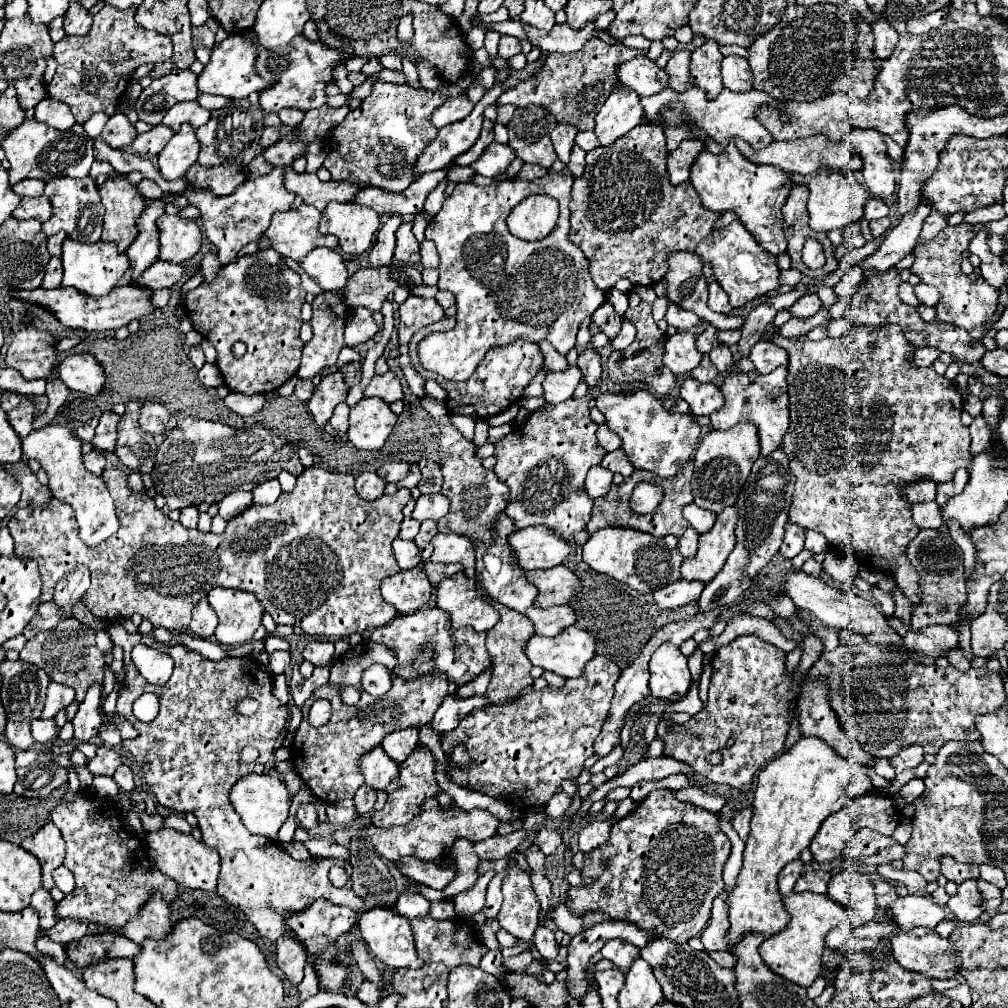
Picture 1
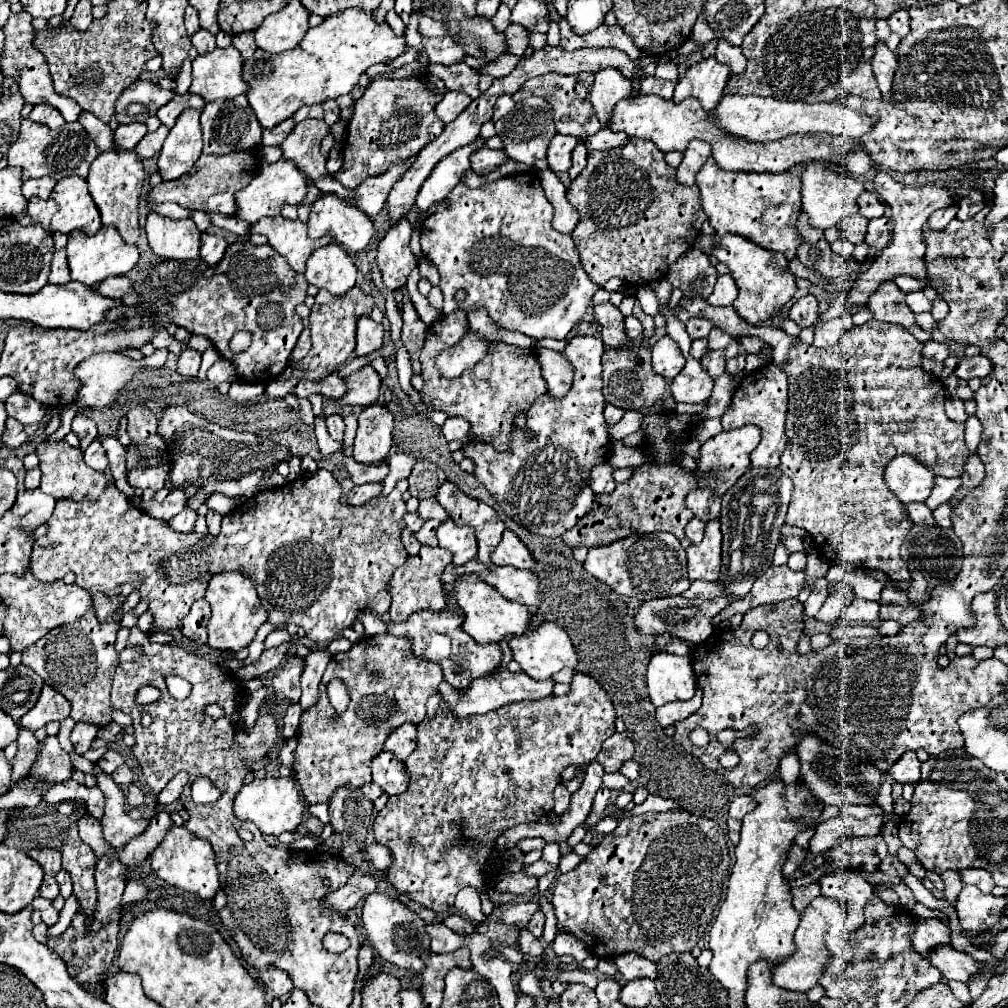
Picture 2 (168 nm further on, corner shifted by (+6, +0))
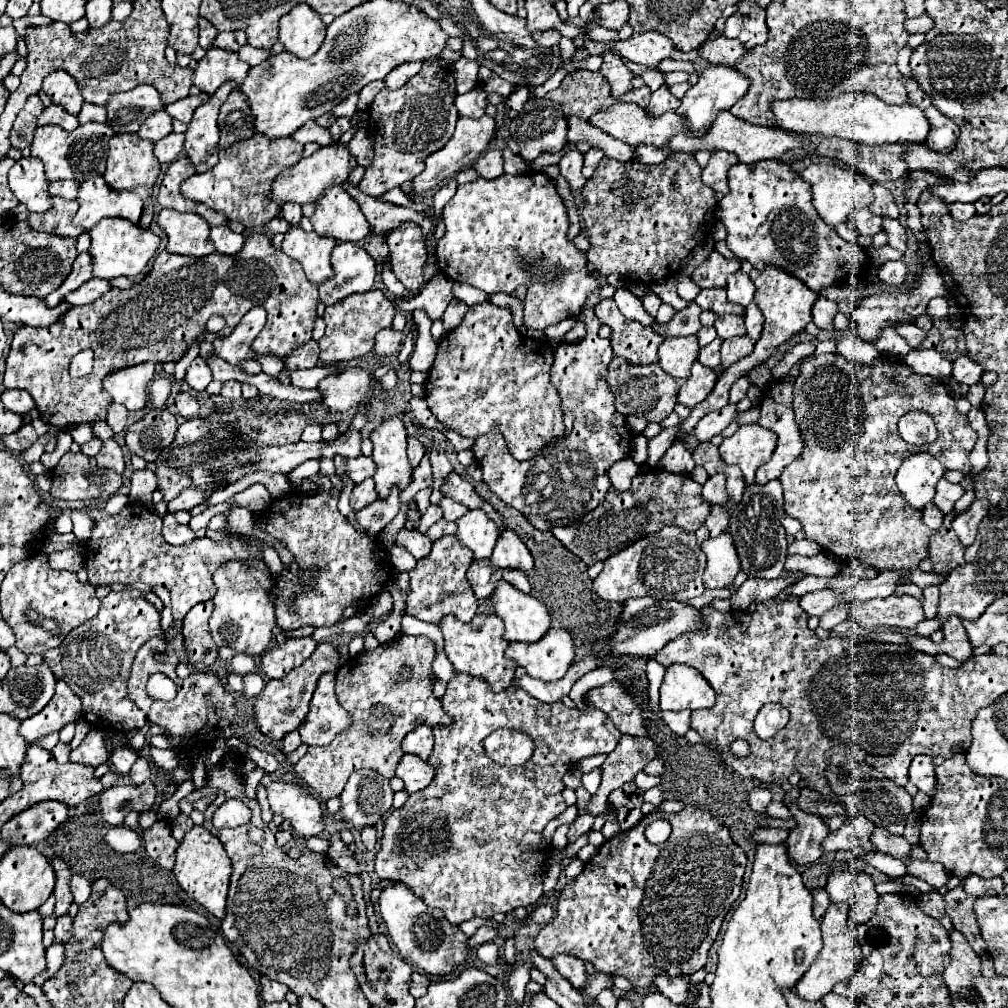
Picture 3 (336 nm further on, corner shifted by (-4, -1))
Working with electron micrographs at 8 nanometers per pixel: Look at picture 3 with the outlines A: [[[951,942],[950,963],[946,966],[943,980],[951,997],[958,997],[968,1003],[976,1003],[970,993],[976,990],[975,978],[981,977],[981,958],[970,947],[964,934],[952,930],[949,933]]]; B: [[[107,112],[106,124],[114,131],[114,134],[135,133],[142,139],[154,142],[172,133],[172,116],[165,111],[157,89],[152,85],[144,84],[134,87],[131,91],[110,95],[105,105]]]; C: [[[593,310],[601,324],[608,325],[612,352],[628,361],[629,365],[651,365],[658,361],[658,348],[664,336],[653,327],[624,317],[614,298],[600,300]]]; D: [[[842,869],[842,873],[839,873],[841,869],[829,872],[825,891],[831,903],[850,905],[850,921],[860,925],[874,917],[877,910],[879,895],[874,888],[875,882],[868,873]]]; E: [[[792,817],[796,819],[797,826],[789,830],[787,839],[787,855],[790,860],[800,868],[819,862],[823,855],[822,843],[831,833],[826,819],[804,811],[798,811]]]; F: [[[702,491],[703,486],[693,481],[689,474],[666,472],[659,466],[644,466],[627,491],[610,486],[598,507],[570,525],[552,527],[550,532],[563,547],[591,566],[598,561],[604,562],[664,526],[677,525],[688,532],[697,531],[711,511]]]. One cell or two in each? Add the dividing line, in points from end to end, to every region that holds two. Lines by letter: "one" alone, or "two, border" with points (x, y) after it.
A: one
B: two, border (164, 108), (152, 112), (141, 123), (137, 130), (138, 133)
C: one
D: one
E: one
F: one

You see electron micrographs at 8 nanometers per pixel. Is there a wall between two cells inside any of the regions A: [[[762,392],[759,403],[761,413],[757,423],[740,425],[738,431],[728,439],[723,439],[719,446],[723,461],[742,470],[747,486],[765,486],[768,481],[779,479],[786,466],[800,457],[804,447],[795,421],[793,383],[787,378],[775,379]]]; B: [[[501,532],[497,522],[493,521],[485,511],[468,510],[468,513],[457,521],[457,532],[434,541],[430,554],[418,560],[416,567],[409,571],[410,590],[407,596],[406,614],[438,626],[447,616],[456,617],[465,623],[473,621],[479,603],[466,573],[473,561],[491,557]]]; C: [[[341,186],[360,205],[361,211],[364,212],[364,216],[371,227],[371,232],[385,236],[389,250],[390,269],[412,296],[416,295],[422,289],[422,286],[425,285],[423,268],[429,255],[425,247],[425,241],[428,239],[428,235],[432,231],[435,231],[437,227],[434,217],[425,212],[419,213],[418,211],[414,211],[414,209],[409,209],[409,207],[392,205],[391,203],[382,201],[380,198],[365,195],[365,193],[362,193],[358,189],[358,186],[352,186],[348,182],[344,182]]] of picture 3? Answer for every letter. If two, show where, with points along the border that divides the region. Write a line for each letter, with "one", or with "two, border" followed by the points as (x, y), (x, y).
A: two, border (757, 423), (768, 428), (776, 436), (776, 444), (769, 460), (756, 470), (756, 483)
B: two, border (455, 534), (473, 553), (475, 559)
C: two, border (384, 235), (402, 221), (413, 221), (419, 226), (424, 242)

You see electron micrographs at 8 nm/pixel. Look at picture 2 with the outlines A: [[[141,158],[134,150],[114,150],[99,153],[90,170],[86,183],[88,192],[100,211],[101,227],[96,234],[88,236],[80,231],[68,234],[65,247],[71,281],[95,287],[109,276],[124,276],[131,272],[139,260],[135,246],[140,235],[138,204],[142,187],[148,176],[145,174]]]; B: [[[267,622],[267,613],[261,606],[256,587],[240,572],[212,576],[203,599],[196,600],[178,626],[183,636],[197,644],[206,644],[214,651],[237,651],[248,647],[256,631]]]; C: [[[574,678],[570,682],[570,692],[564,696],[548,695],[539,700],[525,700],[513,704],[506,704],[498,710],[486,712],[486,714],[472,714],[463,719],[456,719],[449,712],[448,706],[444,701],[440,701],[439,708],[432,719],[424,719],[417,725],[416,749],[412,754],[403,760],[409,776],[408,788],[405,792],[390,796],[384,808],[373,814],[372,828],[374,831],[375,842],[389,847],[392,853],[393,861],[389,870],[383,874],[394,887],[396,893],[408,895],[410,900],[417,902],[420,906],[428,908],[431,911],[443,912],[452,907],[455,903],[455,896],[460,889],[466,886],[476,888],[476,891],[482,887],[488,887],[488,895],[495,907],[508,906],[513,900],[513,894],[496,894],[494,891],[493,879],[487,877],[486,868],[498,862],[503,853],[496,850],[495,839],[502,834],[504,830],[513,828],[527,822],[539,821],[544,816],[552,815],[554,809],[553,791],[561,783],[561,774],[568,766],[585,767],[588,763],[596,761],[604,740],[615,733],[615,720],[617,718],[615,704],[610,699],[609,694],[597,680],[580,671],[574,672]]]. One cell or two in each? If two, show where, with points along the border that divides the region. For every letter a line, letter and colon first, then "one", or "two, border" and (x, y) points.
A: two, border (101, 227), (111, 225), (126, 243), (134, 245)
B: two, border (203, 599), (210, 609), (210, 615), (206, 624), (207, 642)
C: one

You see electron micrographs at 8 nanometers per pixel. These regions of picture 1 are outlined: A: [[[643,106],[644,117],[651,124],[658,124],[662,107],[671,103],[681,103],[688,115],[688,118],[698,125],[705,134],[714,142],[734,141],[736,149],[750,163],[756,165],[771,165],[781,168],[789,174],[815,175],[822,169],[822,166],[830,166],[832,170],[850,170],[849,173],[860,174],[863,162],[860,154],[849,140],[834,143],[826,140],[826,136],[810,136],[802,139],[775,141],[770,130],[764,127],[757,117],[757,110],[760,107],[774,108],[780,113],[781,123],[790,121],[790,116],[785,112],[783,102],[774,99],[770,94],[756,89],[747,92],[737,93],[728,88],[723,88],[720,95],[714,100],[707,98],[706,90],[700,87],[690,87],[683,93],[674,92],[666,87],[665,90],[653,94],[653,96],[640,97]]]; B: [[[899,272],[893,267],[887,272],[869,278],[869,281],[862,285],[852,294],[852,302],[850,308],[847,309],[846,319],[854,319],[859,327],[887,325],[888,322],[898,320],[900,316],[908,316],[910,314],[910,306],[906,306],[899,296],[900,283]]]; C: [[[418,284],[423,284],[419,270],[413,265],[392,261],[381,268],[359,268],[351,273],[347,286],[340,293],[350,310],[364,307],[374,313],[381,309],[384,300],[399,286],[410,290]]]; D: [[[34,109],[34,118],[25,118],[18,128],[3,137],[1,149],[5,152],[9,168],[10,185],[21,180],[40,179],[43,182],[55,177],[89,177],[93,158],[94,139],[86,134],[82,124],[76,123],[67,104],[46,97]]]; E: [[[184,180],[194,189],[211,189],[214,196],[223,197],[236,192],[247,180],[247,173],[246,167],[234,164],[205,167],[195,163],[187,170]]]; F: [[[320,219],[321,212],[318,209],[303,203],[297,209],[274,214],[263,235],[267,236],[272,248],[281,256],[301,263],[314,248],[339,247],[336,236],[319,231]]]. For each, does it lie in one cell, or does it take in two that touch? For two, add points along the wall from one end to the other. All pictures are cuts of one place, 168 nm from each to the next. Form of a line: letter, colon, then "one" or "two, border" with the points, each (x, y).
A: two, border (732, 140), (740, 138), (754, 149), (761, 149), (775, 141)
B: one
C: one
D: two, border (34, 118), (63, 130), (68, 129), (75, 123)
E: one
F: one

